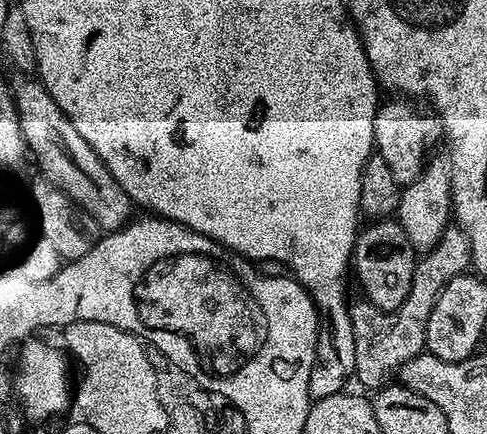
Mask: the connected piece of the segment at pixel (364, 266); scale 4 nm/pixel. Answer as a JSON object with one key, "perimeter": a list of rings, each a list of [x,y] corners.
{"perimeter":[[[379,218],[362,229],[355,237],[353,272],[359,275],[366,303],[380,312],[392,312],[405,302],[413,286],[413,274],[417,263],[417,250],[409,242],[405,230],[395,218]]]}

